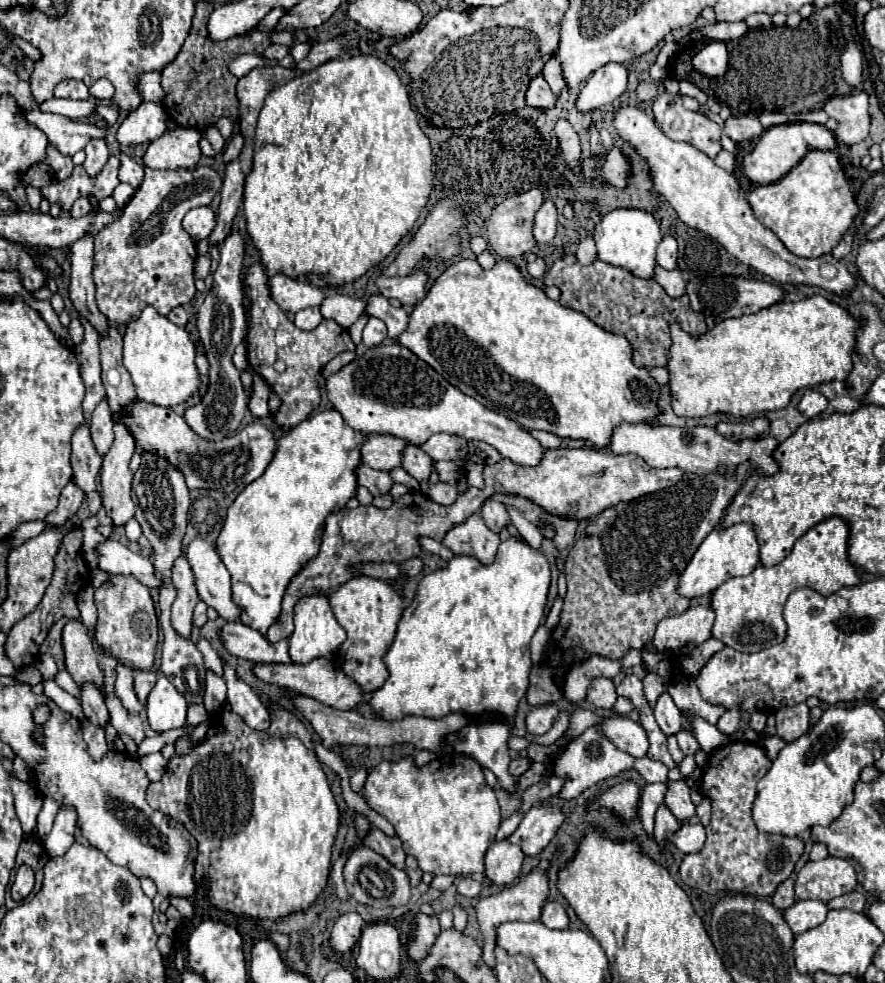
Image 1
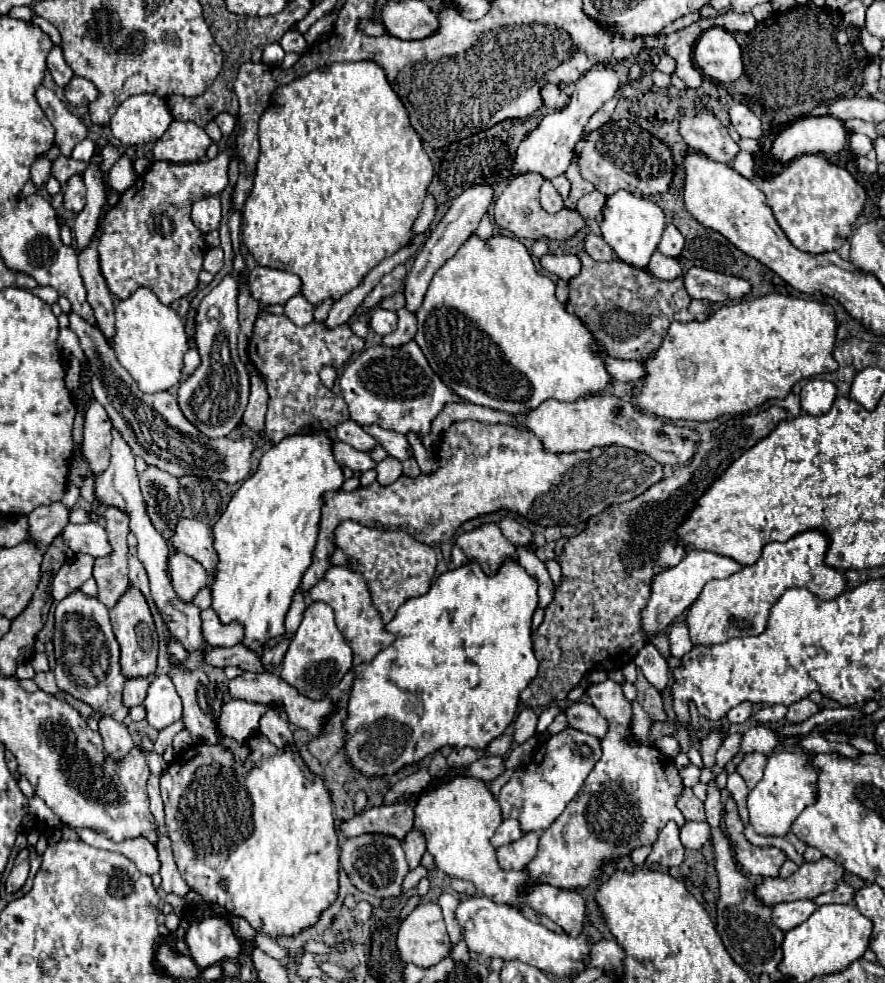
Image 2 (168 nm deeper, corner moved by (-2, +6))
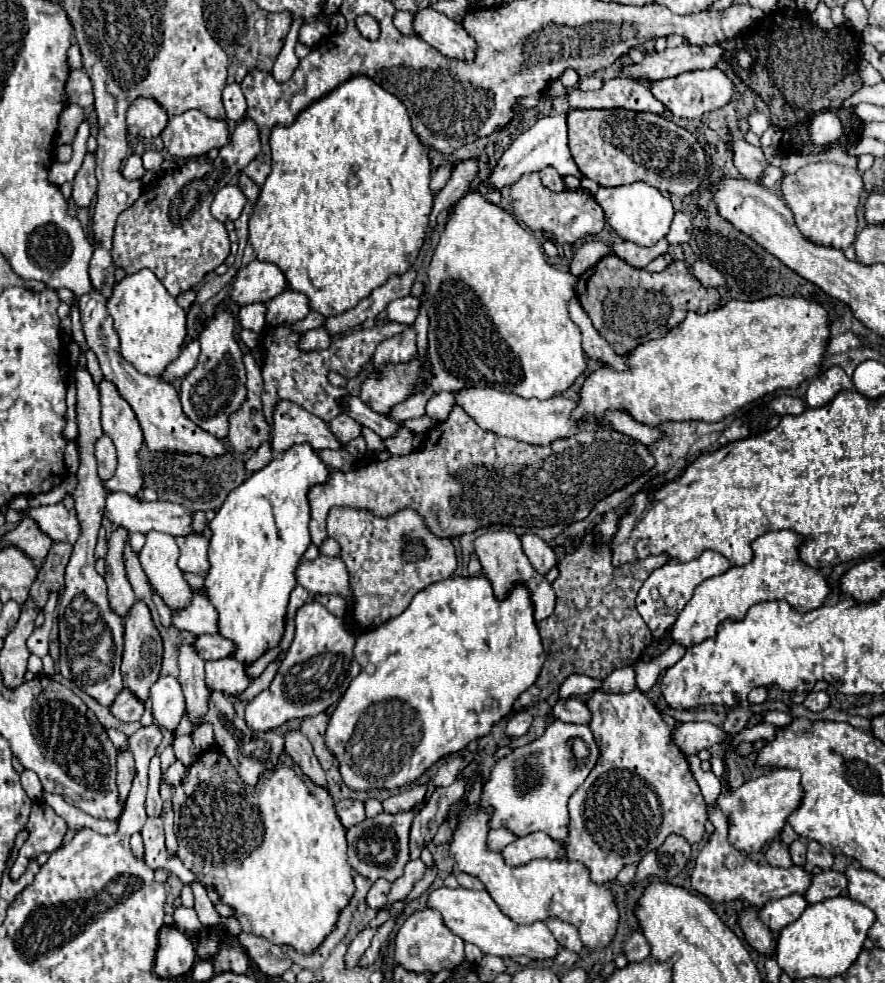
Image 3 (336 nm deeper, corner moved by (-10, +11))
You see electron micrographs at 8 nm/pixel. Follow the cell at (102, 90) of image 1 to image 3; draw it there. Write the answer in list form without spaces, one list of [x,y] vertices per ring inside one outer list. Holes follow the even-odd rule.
[[[72,70],[68,84],[66,84],[66,94],[68,100],[74,104],[80,104],[82,108],[92,106],[94,96],[92,96],[92,82],[84,70]]]

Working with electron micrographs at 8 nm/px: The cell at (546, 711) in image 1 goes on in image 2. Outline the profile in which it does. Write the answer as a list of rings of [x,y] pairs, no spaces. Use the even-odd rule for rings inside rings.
[[[530,707],[522,709],[514,723],[514,741],[524,743],[526,739],[530,739],[536,733],[536,723],[538,723],[538,715],[534,713],[534,709]]]

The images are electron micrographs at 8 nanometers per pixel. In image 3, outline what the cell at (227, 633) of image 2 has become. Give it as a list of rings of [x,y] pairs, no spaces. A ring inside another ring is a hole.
[[[194,592],[188,606],[172,612],[172,626],[178,632],[192,632],[196,636],[218,634],[218,612],[206,596]]]

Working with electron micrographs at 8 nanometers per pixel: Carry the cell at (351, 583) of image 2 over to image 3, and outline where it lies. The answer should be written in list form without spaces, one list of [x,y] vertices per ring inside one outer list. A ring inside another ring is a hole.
[[[320,554],[316,560],[302,558],[296,566],[296,580],[312,594],[342,594],[348,606],[352,606],[348,570],[338,556],[330,558]]]

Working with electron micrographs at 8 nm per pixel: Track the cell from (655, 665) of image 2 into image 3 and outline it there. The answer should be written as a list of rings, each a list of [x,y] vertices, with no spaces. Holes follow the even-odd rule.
[[[706,550],[696,560],[690,560],[690,562],[684,562],[684,564],[670,560],[664,566],[660,566],[658,570],[654,570],[646,578],[646,582],[642,584],[642,588],[638,592],[638,598],[636,598],[636,608],[638,608],[640,616],[644,618],[644,622],[648,624],[648,628],[652,630],[652,634],[656,638],[662,638],[668,632],[668,628],[676,622],[678,614],[684,610],[684,606],[688,604],[688,600],[692,598],[694,588],[698,584],[702,584],[704,580],[712,578],[712,576],[724,574],[728,568],[730,568],[730,562],[722,554]]]

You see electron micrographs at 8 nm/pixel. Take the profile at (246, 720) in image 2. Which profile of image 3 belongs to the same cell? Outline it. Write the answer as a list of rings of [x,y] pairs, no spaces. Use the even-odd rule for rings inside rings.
[[[306,602],[296,612],[296,634],[280,662],[272,684],[246,704],[246,724],[250,730],[276,730],[288,720],[310,718],[334,708],[352,678],[360,672],[354,660],[354,636],[346,624],[318,602]]]

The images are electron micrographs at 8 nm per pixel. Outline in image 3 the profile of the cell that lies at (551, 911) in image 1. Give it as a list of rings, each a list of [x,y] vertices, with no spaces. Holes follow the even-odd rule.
[[[464,800],[452,806],[448,818],[458,818],[458,828],[452,834],[450,854],[458,868],[466,874],[480,878],[498,904],[498,908],[518,924],[544,922],[546,918],[558,918],[570,922],[578,928],[584,946],[594,952],[606,948],[618,928],[618,906],[614,902],[612,890],[604,884],[598,886],[590,880],[590,872],[584,864],[574,860],[532,860],[524,866],[508,866],[500,852],[490,852],[486,848],[488,818],[490,810],[480,810],[476,806],[466,808]]]

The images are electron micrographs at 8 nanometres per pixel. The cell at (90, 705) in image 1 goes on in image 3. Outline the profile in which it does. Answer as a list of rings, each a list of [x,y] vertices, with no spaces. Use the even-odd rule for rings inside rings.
[[[126,750],[126,752],[118,754],[118,776],[116,776],[116,784],[118,784],[120,804],[124,804],[126,798],[128,798],[128,792],[130,792],[130,786],[132,786],[132,778],[134,778],[134,758]]]

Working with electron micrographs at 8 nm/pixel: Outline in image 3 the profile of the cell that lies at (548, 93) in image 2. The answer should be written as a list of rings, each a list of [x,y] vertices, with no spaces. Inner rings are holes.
[[[622,76],[604,80],[602,88],[594,92],[582,92],[578,88],[570,88],[568,102],[572,108],[582,108],[582,110],[624,108],[624,110],[652,112],[652,114],[664,114],[668,110],[640,82]]]

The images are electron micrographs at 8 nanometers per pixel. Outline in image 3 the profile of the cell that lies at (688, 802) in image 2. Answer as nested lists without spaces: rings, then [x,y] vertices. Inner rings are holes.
[[[708,806],[708,820],[714,822],[716,832],[710,836],[708,844],[696,858],[696,866],[690,874],[690,884],[696,892],[710,898],[712,902],[730,902],[730,900],[744,900],[750,906],[760,908],[768,900],[776,900],[782,896],[790,896],[794,892],[804,894],[810,886],[810,874],[800,866],[790,868],[774,868],[774,866],[760,866],[752,862],[748,856],[738,852],[728,842],[728,820],[718,806]]]

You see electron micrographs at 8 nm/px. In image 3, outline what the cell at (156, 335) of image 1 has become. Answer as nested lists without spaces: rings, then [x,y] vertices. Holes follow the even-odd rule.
[[[138,270],[114,284],[112,296],[106,302],[108,314],[114,318],[114,330],[120,340],[120,354],[138,372],[160,376],[164,368],[178,358],[186,336],[186,312],[168,294],[162,282],[150,270]]]

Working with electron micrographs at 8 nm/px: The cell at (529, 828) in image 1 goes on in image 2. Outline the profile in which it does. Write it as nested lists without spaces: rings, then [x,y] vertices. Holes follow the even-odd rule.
[[[504,819],[502,825],[496,829],[496,833],[492,837],[492,845],[500,847],[500,845],[506,845],[506,843],[514,843],[522,835],[524,835],[524,831],[520,829],[518,819]]]

